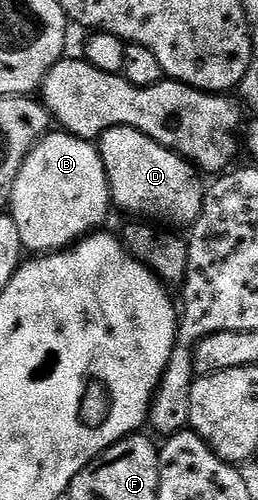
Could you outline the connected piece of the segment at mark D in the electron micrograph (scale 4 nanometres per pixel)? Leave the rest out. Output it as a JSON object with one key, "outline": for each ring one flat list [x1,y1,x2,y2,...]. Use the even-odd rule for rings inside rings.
{"outline":[[128,125,113,127,98,138,97,148,105,163,114,208,132,213,132,218,163,227,190,227,201,215,205,181,200,170,178,153,149,139]]}

